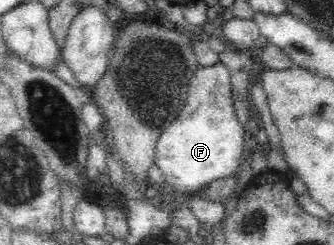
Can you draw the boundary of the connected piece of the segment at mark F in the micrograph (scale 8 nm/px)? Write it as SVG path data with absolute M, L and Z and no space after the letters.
M221 61L199 66L189 82L186 103L179 116L161 134L155 146L155 163L165 183L178 194L191 194L207 184L238 172L245 156L243 129L231 106L231 79Z

